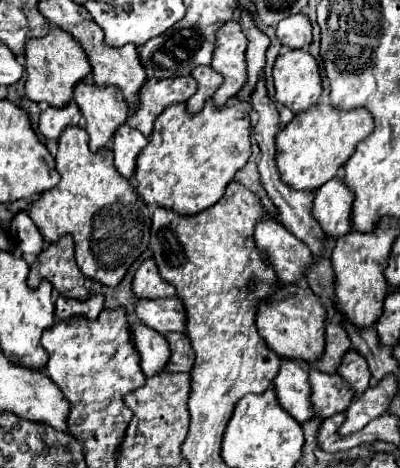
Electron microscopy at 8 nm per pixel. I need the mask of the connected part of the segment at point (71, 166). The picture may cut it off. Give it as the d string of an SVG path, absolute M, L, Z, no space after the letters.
M124 123L114 135L114 153L110 149L90 153L88 133L84 129L64 129L58 139L56 155L60 183L54 189L42 193L42 197L32 203L28 211L46 243L56 243L62 235L72 235L76 241L76 263L80 271L88 279L94 279L106 287L116 287L124 279L128 267L148 247L152 225L150 211L136 195L134 183L128 181L134 177L136 157L146 147L146 143L148 137Z

